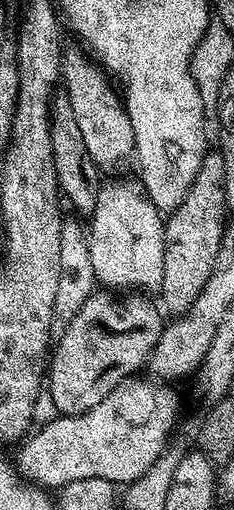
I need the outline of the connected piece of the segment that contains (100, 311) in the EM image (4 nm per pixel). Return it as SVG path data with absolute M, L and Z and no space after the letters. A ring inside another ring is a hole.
M106 291L97 292L78 305L75 317L68 322L59 345L57 340L49 356L45 392L53 400L59 416L75 416L93 410L119 383L134 377L138 368L146 365L165 327L165 320L147 312L145 305L131 304L122 316Z

